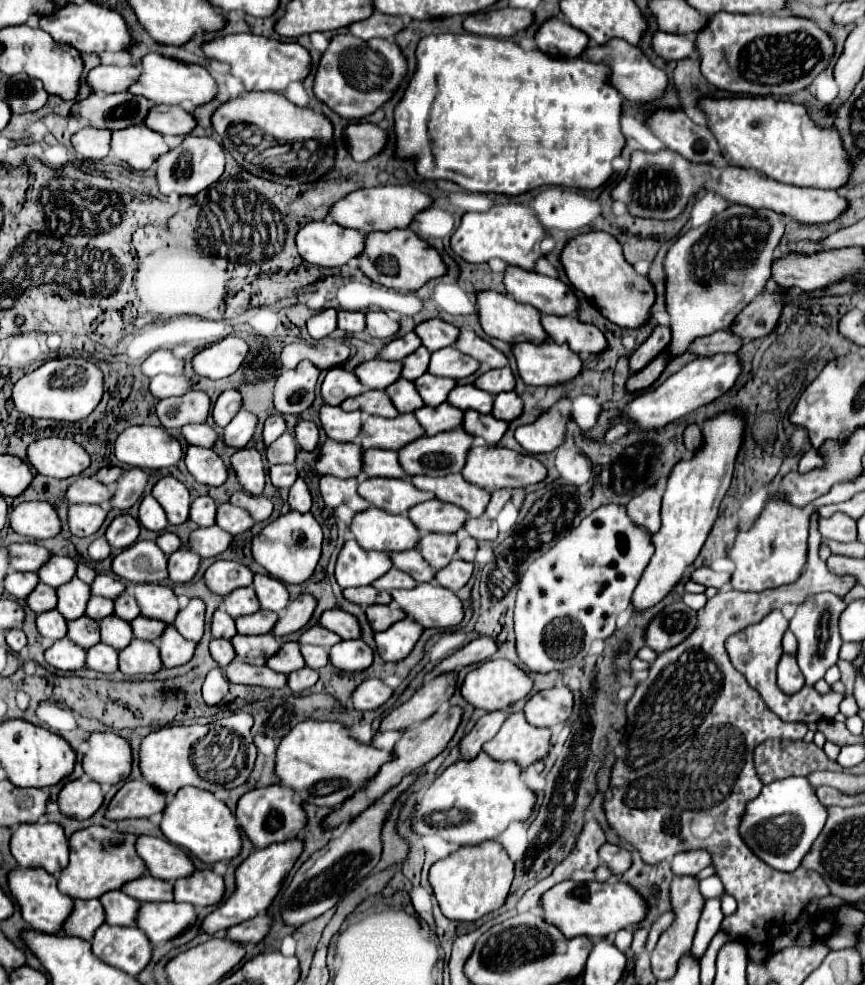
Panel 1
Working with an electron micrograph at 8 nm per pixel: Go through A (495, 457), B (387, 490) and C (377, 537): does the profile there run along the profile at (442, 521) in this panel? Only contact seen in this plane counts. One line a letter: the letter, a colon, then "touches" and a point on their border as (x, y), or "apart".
A: apart
B: touches (420, 502)
C: touches (413, 523)

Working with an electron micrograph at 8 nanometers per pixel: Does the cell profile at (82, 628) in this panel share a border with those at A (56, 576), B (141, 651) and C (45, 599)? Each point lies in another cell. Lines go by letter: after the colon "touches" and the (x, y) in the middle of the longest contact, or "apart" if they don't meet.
A: apart
B: apart
C: apart

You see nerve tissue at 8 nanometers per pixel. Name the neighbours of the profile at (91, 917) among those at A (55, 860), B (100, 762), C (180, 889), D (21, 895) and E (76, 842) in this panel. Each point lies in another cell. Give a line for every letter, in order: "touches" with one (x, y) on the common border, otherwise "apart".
A: apart
B: apart
C: apart
D: touches (67, 918)
E: touches (87, 898)

